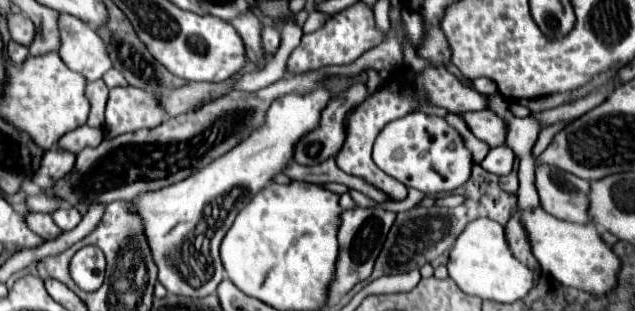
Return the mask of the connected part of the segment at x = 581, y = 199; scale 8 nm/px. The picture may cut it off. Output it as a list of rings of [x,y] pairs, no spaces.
[[[538,168],[536,188],[540,194],[540,206],[548,214],[576,224],[592,222],[588,202],[590,184],[586,180],[558,168]]]

